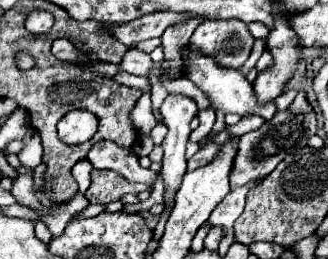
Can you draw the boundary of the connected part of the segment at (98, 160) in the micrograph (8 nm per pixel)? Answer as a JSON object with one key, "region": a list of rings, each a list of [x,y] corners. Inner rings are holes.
{"region":[[[101,140],[97,144],[93,144],[93,148],[87,154],[87,160],[95,166],[95,168],[107,168],[107,170],[115,170],[119,172],[125,180],[129,182],[141,182],[149,186],[149,192],[155,186],[157,180],[157,172],[149,170],[149,168],[141,168],[139,158],[133,150],[125,150],[121,146],[117,146],[115,142],[109,140]]]}

